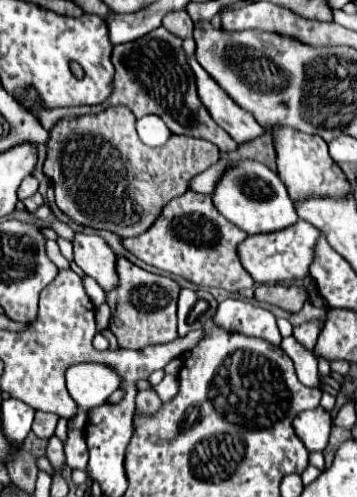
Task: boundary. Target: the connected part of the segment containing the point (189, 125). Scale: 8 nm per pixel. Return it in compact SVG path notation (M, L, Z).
M160 26L134 42L114 46L112 64L116 68L114 92L104 104L40 110L38 112L40 124L50 132L56 126L56 122L66 116L78 118L86 114L98 114L110 106L126 106L134 112L136 118L142 118L146 114L158 114L174 134L186 134L186 136L210 140L222 152L234 152L238 148L236 140L232 140L232 136L228 136L228 132L224 132L224 128L220 128L212 120L212 116L208 116L208 110L204 108L204 104L200 104L200 98L196 92L196 76L192 68L188 68L182 40L178 36L170 34L166 28Z

